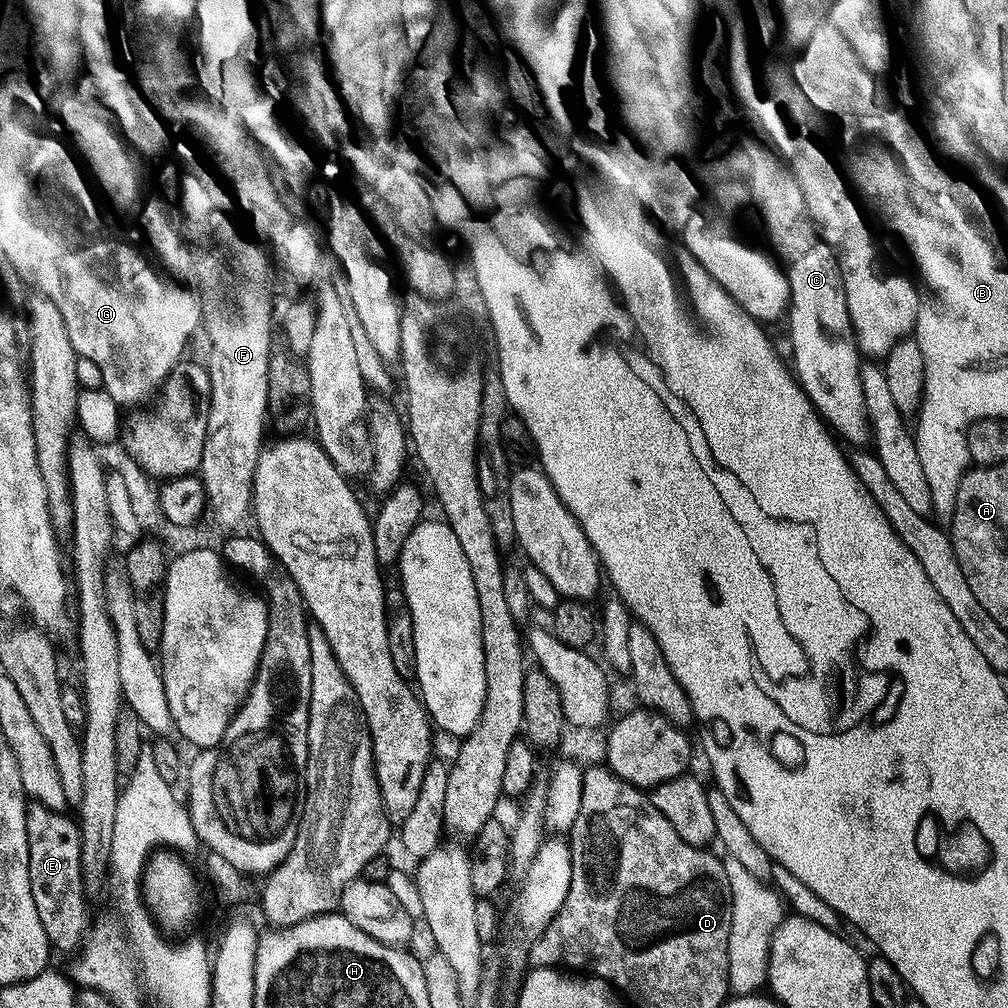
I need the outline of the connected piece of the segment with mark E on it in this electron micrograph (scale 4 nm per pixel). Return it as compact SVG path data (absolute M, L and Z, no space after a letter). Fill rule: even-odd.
M35 802L27 805L26 842L30 850L30 892L34 894L34 907L38 910L38 918L42 921L42 930L46 930L46 938L53 949L60 952L75 953L85 943L89 935L88 929L88 896L84 887L84 871L82 870L82 842L80 841L80 825L67 815L67 811L51 812L42 804Z

